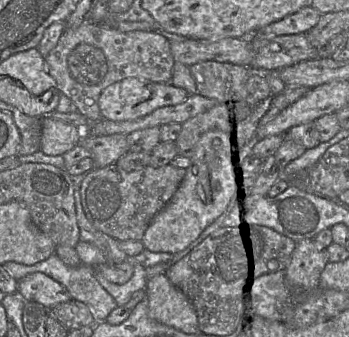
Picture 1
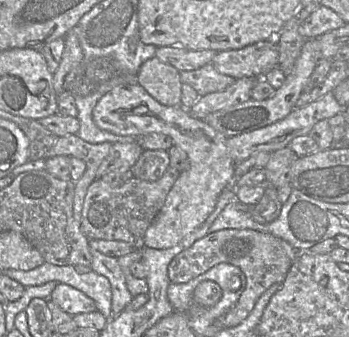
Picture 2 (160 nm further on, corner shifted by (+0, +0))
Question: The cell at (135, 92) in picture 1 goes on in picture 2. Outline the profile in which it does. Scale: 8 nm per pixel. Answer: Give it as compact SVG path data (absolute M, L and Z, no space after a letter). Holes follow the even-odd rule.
M138 82L122 84L107 92L93 110L96 125L121 136L141 138L150 133L171 136L188 155L189 167L180 173L160 212L145 233L145 247L167 249L197 230L213 212L223 190L235 179L236 163L227 149L227 137L206 120L194 117L180 106L161 104Z

